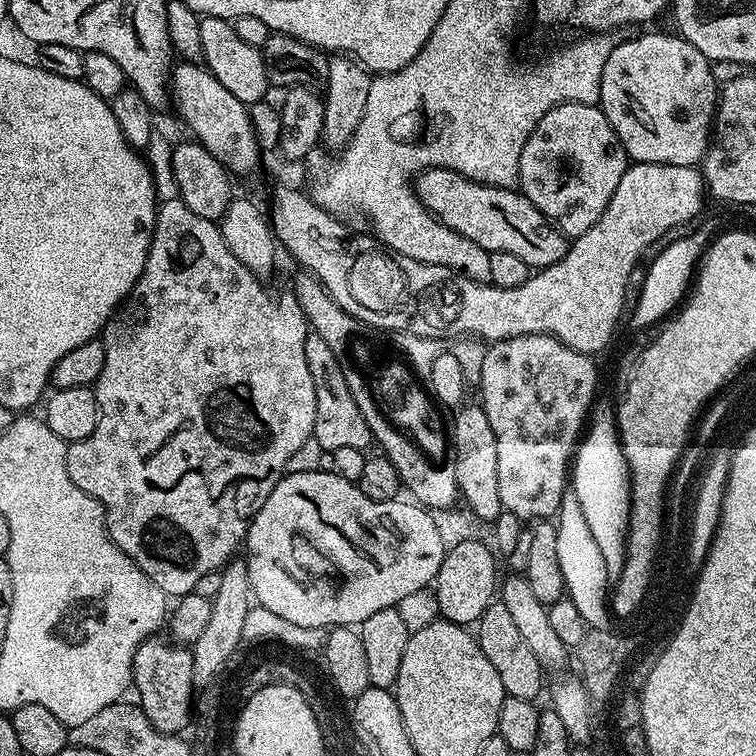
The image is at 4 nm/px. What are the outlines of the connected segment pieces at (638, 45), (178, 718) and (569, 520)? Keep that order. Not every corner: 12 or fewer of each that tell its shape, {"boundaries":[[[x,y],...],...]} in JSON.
{"boundaries":[[[679,34],[620,40],[598,106],[642,164],[699,165],[712,64]],[[141,642],[138,706],[160,732],[194,716],[194,662],[183,643]],[[576,492],[554,523],[567,599],[607,629],[610,581]]]}

